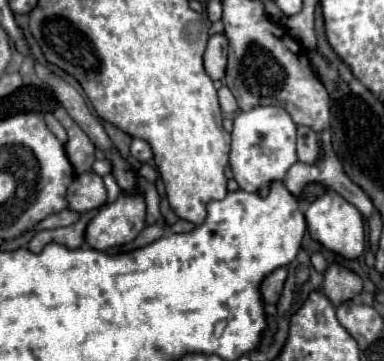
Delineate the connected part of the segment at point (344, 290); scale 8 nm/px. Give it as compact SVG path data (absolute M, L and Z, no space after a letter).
M332 263L324 271L322 287L324 287L326 297L332 301L332 305L338 307L342 301L352 299L354 295L362 291L362 279L356 273L352 273L350 269L346 269L344 265Z

